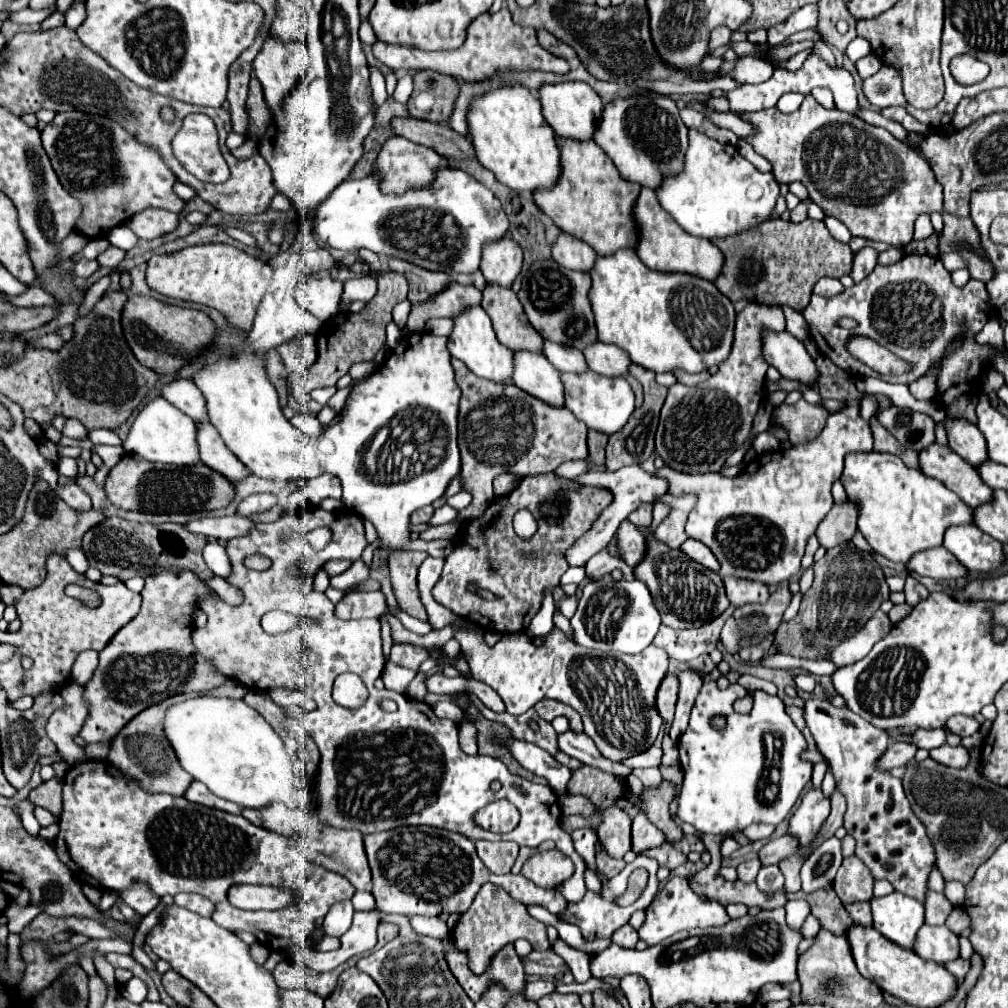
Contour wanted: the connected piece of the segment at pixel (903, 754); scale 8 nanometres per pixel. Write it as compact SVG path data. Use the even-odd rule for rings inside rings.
M892 743L890 749L884 753L884 757L880 759L880 765L884 765L884 769L894 769L894 767L902 767L914 761L918 747L912 743Z

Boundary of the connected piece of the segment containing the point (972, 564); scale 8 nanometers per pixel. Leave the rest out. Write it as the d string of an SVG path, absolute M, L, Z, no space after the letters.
M976 525L948 527L944 535L944 547L962 561L968 571L992 573L1006 561L1002 543L982 533Z

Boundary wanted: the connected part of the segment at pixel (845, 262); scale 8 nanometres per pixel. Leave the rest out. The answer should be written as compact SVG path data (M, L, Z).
M776 219L776 221L768 221L768 225L762 225L760 229L756 229L756 233L740 233L740 237L726 237L720 241L712 241L726 257L724 267L720 277L716 279L716 287L732 301L740 301L740 299L748 299L752 303L760 303L760 305L770 305L770 307L782 307L788 305L794 311L802 313L810 301L812 289L816 285L818 279L822 277L834 277L840 279L844 275L850 275L852 271L852 259L854 253L850 249L848 243L840 243L836 241L830 231L826 229L824 221L816 221L816 219L804 219L802 223L792 223L792 221L784 221L784 219Z

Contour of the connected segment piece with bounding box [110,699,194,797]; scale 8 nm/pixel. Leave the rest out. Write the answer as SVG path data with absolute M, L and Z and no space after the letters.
M174 699L156 703L138 713L128 725L124 725L116 735L116 739L112 741L110 763L114 763L116 769L120 769L130 781L134 781L140 789L148 793L170 793L174 797L182 797L190 787L190 783L194 781L194 777L190 777L190 773L182 769L168 737L164 735L162 713L168 711L170 703L174 703Z

